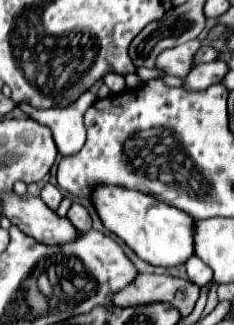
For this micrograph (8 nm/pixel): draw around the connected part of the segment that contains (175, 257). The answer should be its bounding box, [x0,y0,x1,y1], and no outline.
[91,186,195,266]

